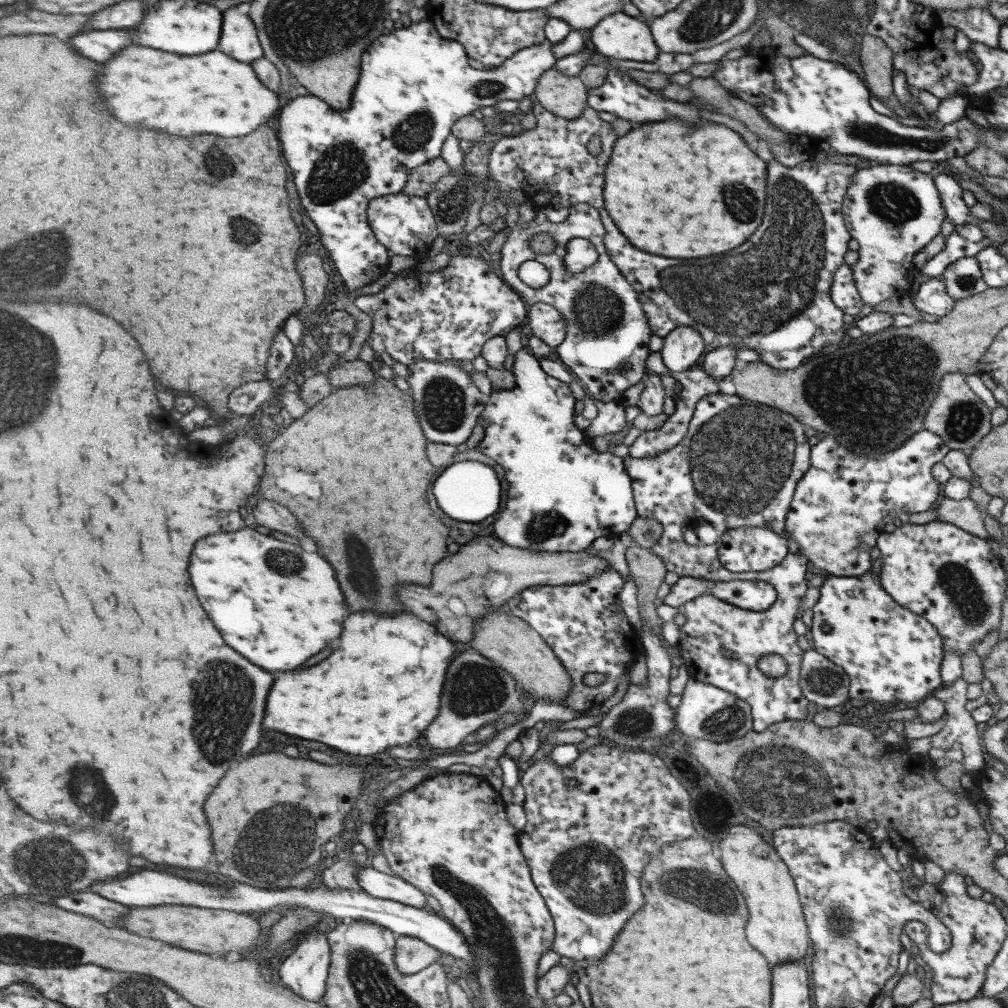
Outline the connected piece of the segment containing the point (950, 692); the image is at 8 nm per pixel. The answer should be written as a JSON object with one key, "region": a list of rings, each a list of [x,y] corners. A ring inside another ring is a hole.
{"region":[[[958,678],[953,682],[942,685],[933,691],[931,696],[938,698],[943,703],[946,719],[945,725],[933,738],[913,739],[907,741],[908,751],[917,758],[928,758],[926,754],[930,748],[942,748],[947,750],[950,747],[959,746],[962,750],[962,765],[964,766],[965,773],[975,776],[979,774],[980,770],[984,767],[983,751],[979,745],[979,737],[977,737],[977,724],[970,715],[970,712],[965,710],[965,702],[968,698],[966,695],[966,686],[968,685],[962,678]]]}

